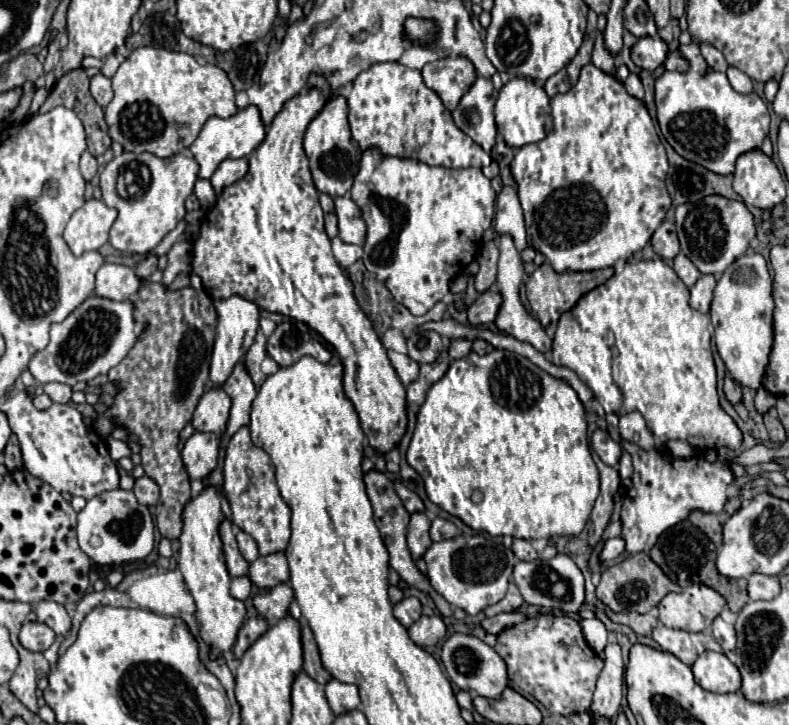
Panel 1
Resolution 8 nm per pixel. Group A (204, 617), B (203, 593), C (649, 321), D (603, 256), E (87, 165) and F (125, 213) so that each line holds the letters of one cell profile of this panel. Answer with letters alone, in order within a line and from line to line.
A B
C
D
E
F

